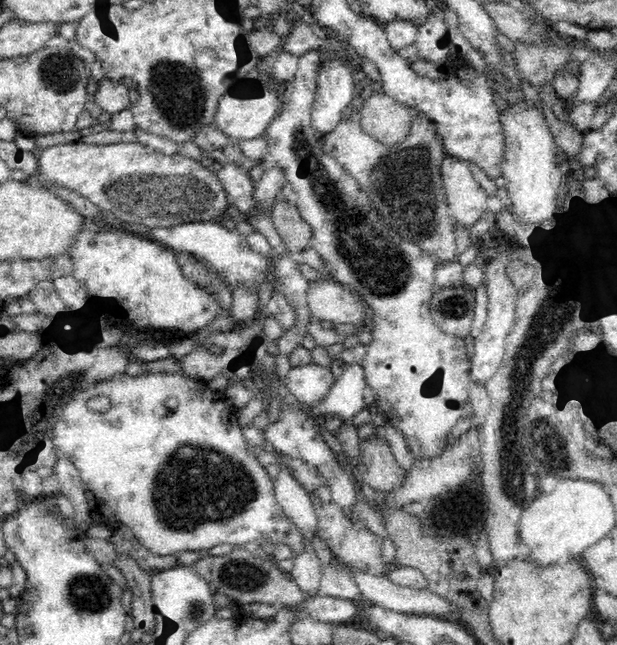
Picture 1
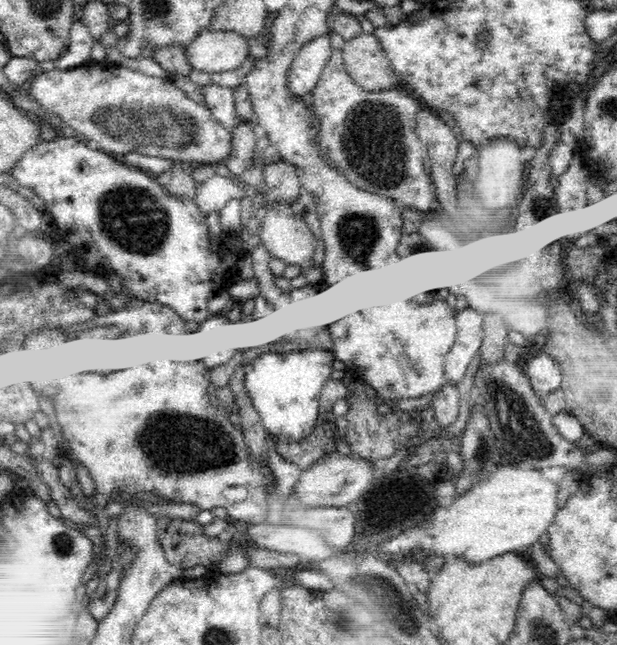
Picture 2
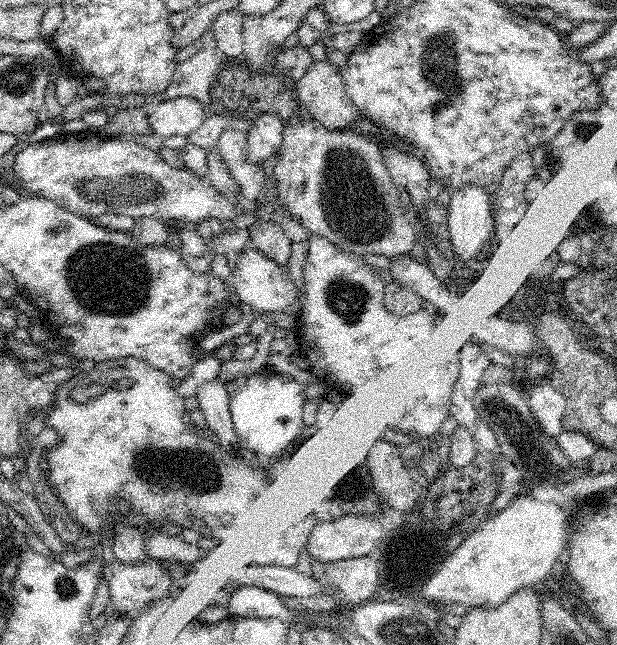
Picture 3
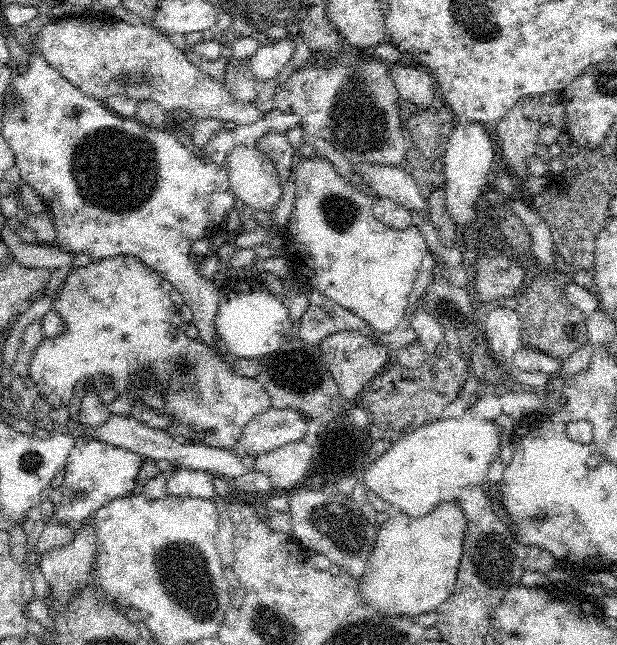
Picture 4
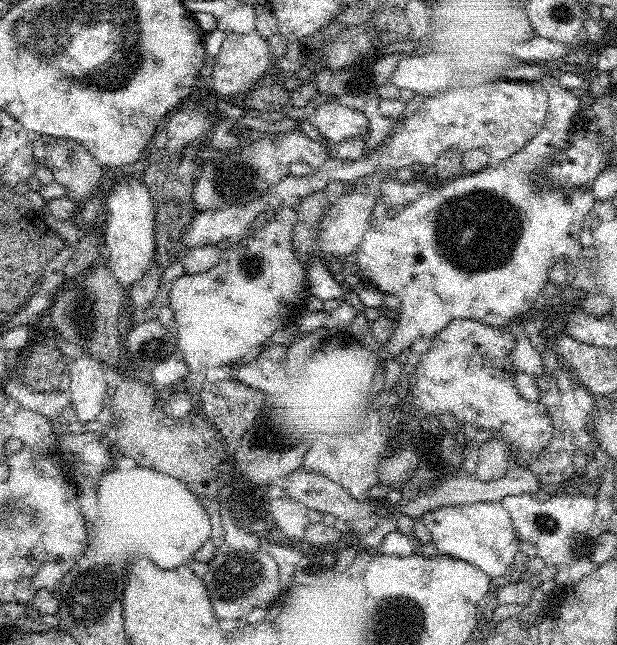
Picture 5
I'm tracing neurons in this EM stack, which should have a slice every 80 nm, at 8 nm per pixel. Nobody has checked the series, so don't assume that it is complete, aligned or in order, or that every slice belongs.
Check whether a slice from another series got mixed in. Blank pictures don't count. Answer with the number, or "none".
none

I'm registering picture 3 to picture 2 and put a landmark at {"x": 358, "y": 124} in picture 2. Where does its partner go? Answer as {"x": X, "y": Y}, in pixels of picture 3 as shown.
{"x": 331, "y": 171}

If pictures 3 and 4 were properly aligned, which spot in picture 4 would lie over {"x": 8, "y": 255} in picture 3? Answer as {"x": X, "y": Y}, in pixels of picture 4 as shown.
{"x": 18, "y": 136}

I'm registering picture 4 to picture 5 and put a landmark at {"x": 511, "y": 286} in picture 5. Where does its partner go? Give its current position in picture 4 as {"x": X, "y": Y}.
{"x": 79, "y": 223}

